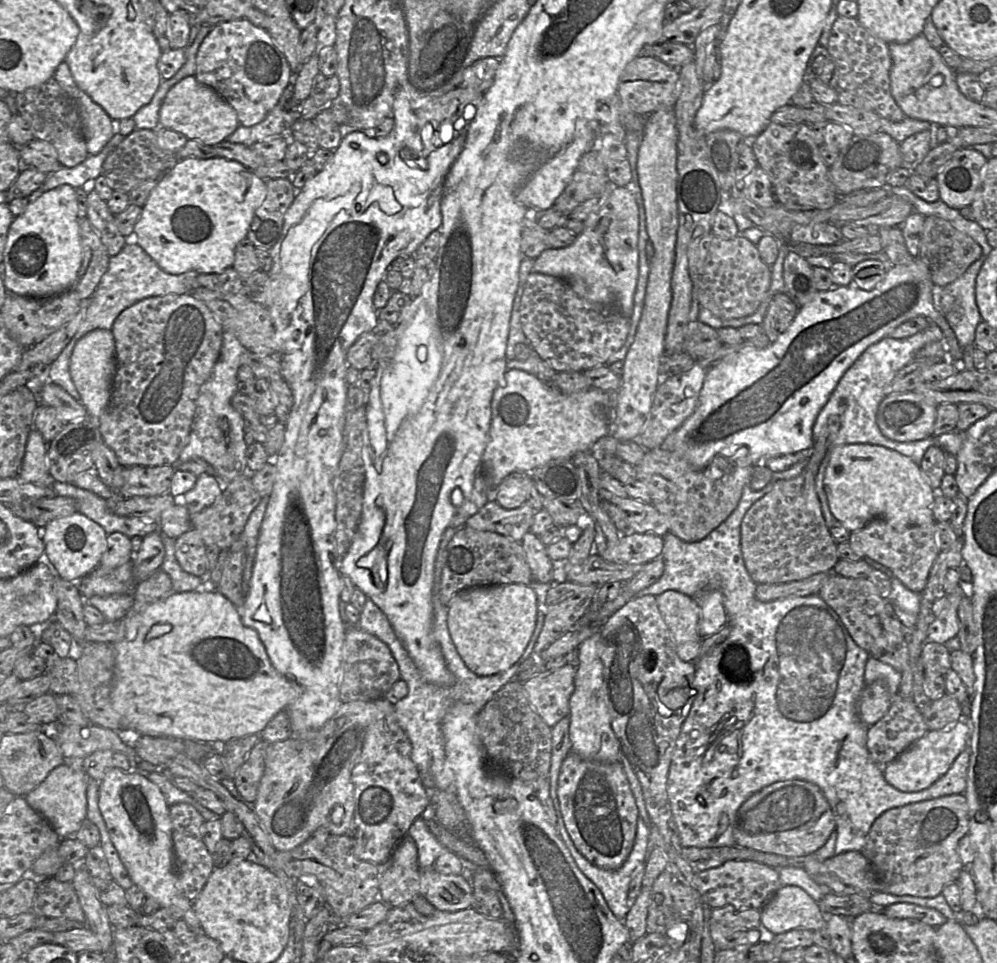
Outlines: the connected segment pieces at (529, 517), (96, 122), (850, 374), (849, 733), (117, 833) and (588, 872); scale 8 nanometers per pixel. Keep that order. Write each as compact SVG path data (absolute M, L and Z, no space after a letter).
M490 499L475 515L467 519L465 527L478 531L490 531L521 542L530 530L536 511L529 503L516 509L505 509Z
M66 61L57 66L53 77L77 105L88 154L97 154L118 133L115 127L118 121L113 121L100 105L77 86Z
M931 324L925 330L910 337L902 339L885 337L869 346L841 377L827 403L818 413L812 428L814 442L827 424L828 418L831 415L840 415L841 427L832 443L832 448L846 444L861 443L879 445L907 456L917 465L920 465L926 450L936 445L936 438L930 436L911 442L891 440L880 431L876 422L876 415L879 404L889 395L889 384L891 384L896 373L914 361L917 352L921 348L936 341L944 341L944 335L939 326Z
M750 482L748 484L746 484L745 487L743 488L743 492L742 492L740 501L739 501L736 509L730 514L730 516L725 521L723 521L718 527L716 527L714 530L712 530L704 539L702 539L700 541L697 541L697 542L686 542L686 541L681 540L679 537L676 537L671 532L668 532L667 534L665 534L663 536L664 545L663 545L663 550L662 550L662 555L661 555L661 558L663 559L664 565L665 565L664 572L663 572L662 576L655 583L653 583L652 585L650 585L647 588L643 589L642 591L638 592L636 595L632 595L628 591L622 589L622 591L619 593L619 595L613 601L605 603L599 609L599 611L597 612L597 623L595 623L595 624L598 624L599 626L602 627L603 623L609 617L611 617L616 611L621 609L626 603L628 603L632 598L634 598L636 596L644 596L644 595L658 596L658 595L662 594L663 592L665 592L667 590L675 590L675 591L681 592L681 593L683 593L685 595L688 595L688 596L692 597L693 599L694 599L694 597L698 596L699 594L701 594L703 591L706 591L706 590L719 590L723 594L723 603L724 603L724 607L725 607L725 610L726 610L727 618L728 618L727 624L730 625L730 634L726 638L725 641L720 643L709 654L707 654L707 655L705 655L703 657L698 658L698 660L696 660L696 662L694 663L695 664L694 687L696 689L696 698L693 701L693 704L691 706L690 712L689 712L687 718L685 719L685 721L683 722L680 734L679 734L679 736L678 736L678 738L676 740L676 745L675 745L675 749L674 749L673 754L672 754L671 764L670 764L669 773L668 773L667 795L668 795L669 802L670 802L670 805L671 805L672 815L673 815L674 821L676 823L676 826L677 826L677 829L678 829L678 832L679 832L679 836L680 836L682 847L709 848L709 847L734 846L735 845L735 840L734 840L733 828L734 828L734 822L735 822L736 814L737 814L737 811L740 808L740 806L750 796L752 796L754 793L760 791L761 789L763 789L764 787L766 787L768 785L771 785L771 784L773 784L775 782L778 782L778 781L791 780L791 779L801 779L801 780L806 780L806 781L812 782L812 783L816 784L817 786L819 786L820 789L823 791L827 801L829 802L829 804L831 806L831 809L832 809L832 812L834 814L835 821L836 821L836 828L835 829L836 829L836 832L837 832L837 839L836 839L836 844L835 844L835 854L838 855L838 854L841 854L841 853L844 853L844 852L847 852L847 851L860 851L861 852L861 850L863 849L863 847L865 845L865 842L866 842L866 836L867 836L867 834L868 834L872 824L885 811L887 811L889 809L892 809L892 808L896 808L896 807L902 807L902 806L905 806L905 805L911 804L911 803L916 803L916 802L920 802L920 801L930 800L930 799L934 799L934 798L938 798L938 797L946 796L946 795L951 795L951 794L961 794L961 793L965 792L966 784L967 784L968 767L969 767L969 761L970 761L971 736L972 736L972 732L973 732L973 725L971 723L972 705L971 705L971 708L970 708L970 715L965 715L966 721L968 722L968 725L967 725L968 726L968 733L966 734L966 748L957 756L957 758L954 760L954 762L951 765L951 767L949 768L949 770L943 776L941 776L937 781L935 781L928 788L926 788L924 790L917 791L917 792L902 792L902 791L894 788L892 785L890 785L885 780L884 774L883 774L883 767L878 765L878 764L876 764L871 759L871 757L869 755L869 752L867 750L867 747L866 747L867 736L866 735L867 735L867 731L868 731L869 727L866 726L861 721L861 719L859 717L859 714L858 714L858 701L860 699L860 696L861 696L862 691L865 688L865 686L866 685L870 685L871 683L873 683L874 681L876 681L878 679L883 679L883 680L886 681L887 687L888 687L888 690L889 690L889 693L891 694L891 696L894 696L894 695L898 694L899 686L900 686L900 683L901 683L902 673L897 671L897 670L895 670L889 664L886 664L886 663L876 659L875 657L870 656L866 650L864 650L863 648L858 646L855 643L855 641L852 639L851 635L849 634L848 630L844 626L843 622L841 621L841 619L837 615L837 613L830 606L828 606L825 603L825 601L818 594L812 594L812 595L809 595L809 596L802 596L802 597L790 596L790 597L787 597L787 598L778 599L778 600L774 600L774 601L771 601L771 602L761 602L761 601L757 600L756 597L755 597L755 590L756 590L758 584L756 584L752 580L752 578L750 577L750 575L749 575L749 573L748 573L748 571L747 571L747 569L745 567L744 559L743 559L742 552L741 552L741 522L743 520L744 515L748 511L748 509L756 501L761 499L765 494L769 493L772 490L772 488L773 488L773 483L769 483L766 487L764 487L763 489L760 489L760 490L753 490L753 489L751 489Z
M113 768L108 770L99 782L98 806L111 842L127 869L133 884L141 888L146 897L154 898L160 907L177 906L186 911L182 919L192 928L200 927L201 923L192 908L192 902L184 897L176 887L172 824L169 806L160 789L149 781L143 772L137 769L122 771L119 768Z
M639 816L633 848L616 870L600 868L587 860L576 847L567 846L578 868L598 887L614 916L623 922L632 905L628 901L629 886L634 871L639 865L645 864L649 836L649 828Z

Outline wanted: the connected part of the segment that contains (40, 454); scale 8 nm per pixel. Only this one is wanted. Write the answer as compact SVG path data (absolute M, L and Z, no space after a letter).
M32 428L28 435L22 465L16 477L23 482L52 487L55 480L49 472L47 452L48 443L39 431Z

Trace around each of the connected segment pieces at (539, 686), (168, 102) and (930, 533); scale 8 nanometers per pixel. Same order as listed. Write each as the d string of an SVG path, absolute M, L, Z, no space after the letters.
M565 664L554 671L545 670L523 683L530 705L551 728L569 715L575 674L576 668Z
M186 76L167 92L159 111L159 127L182 133L187 139L214 146L228 138L239 126L234 108L213 88Z
M877 517L869 521L863 528L852 532L848 543L863 559L871 559L889 568L893 577L916 593L922 593L926 587L930 569L940 551L935 521L926 525L909 526L899 531L884 519Z

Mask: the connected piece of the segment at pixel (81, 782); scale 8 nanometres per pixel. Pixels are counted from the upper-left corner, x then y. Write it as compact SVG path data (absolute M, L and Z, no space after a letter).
M63 763L53 769L42 783L24 797L29 806L40 813L63 840L74 836L86 819L86 787L86 773Z

